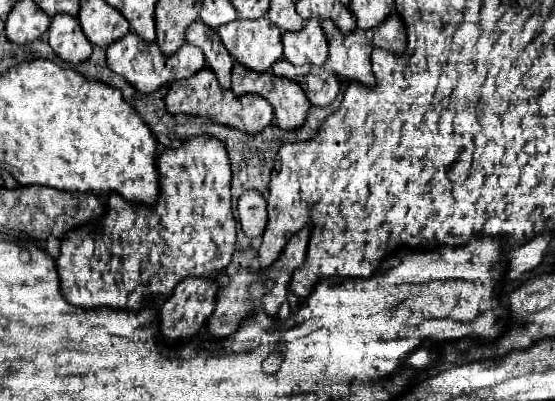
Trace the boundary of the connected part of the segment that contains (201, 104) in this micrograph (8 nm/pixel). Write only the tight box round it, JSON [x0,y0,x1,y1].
[165,69,273,135]

